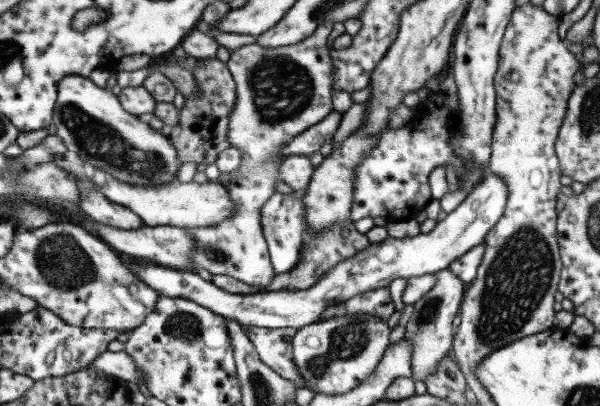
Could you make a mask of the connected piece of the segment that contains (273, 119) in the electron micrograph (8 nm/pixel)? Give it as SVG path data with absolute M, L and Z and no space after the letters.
M332 23L322 24L310 36L294 45L282 47L262 47L257 43L247 44L232 52L226 62L237 85L237 100L231 111L226 139L230 147L236 147L243 152L242 161L233 183L226 191L235 203L235 214L214 227L186 227L197 239L192 260L192 271L202 267L212 275L227 275L243 281L252 287L268 287L275 276L269 247L265 240L261 224L261 207L274 195L274 182L279 179L279 165L284 157L281 151L292 139L309 127L321 122L333 109L333 71L331 50L326 42L332 31Z

